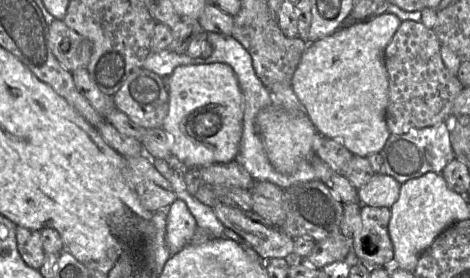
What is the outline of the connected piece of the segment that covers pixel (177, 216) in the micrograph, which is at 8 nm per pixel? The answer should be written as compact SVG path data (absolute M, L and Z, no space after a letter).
M176 198L167 208L166 244L171 254L187 246L197 228L197 222L186 203Z

